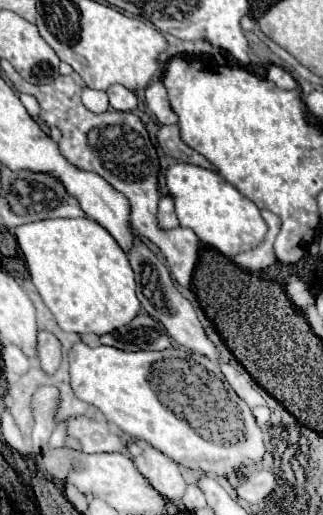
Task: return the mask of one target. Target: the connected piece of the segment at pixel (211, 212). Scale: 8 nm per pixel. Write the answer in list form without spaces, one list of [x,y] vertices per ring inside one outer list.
[[[175,163],[165,169],[165,185],[173,197],[179,225],[193,229],[205,245],[231,257],[249,251],[263,241],[267,225],[257,205],[241,195],[219,173],[189,163]]]

